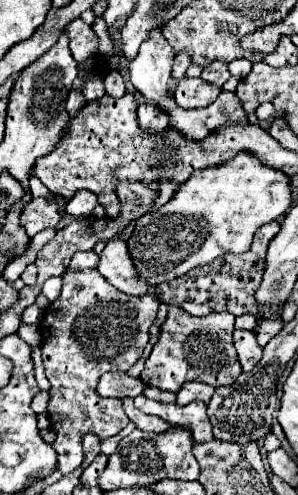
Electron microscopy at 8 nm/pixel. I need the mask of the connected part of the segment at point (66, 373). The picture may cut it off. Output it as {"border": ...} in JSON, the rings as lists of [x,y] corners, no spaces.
{"border":[[[66,270],[62,278],[62,294],[50,302],[40,316],[40,332],[46,378],[50,380],[48,418],[56,430],[52,446],[58,452],[58,470],[68,474],[82,464],[84,434],[96,434],[100,440],[106,440],[116,436],[130,422],[126,420],[122,402],[98,396],[96,384],[104,372],[116,372],[118,368],[128,370],[142,356],[160,298],[154,292],[128,296],[106,282],[98,270]]]}

